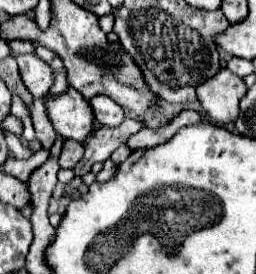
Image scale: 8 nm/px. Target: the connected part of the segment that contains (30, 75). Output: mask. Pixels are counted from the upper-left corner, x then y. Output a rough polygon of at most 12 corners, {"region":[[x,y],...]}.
{"region":[[34,54],[16,56],[30,94],[48,96],[50,64]]}

